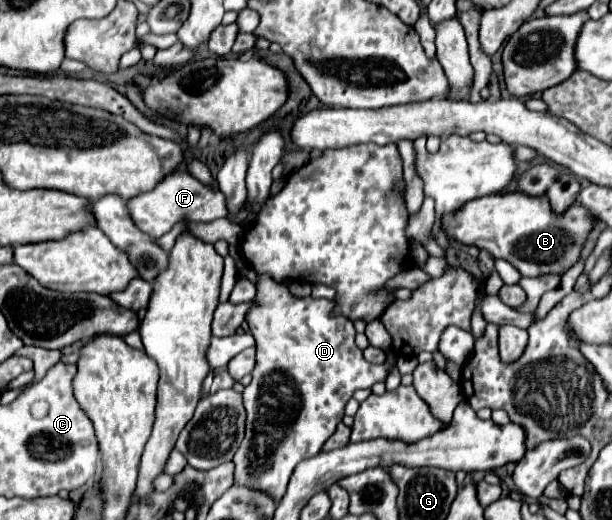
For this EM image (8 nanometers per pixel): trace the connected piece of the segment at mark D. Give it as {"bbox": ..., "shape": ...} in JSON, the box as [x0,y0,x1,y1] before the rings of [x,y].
{"bbox":[235,278,387,502],"shape":[[[257,278],[257,294],[245,316],[249,332],[257,342],[257,364],[253,370],[253,380],[243,390],[243,406],[247,410],[247,430],[237,454],[235,464],[235,484],[265,490],[275,502],[281,502],[289,478],[295,466],[307,458],[321,452],[327,438],[335,432],[337,424],[343,420],[345,404],[359,388],[371,388],[375,382],[385,380],[387,368],[373,366],[363,358],[363,352],[355,344],[353,322],[343,316],[331,316],[335,302],[315,300],[315,298],[295,298],[287,286],[275,282],[273,278]]]}

